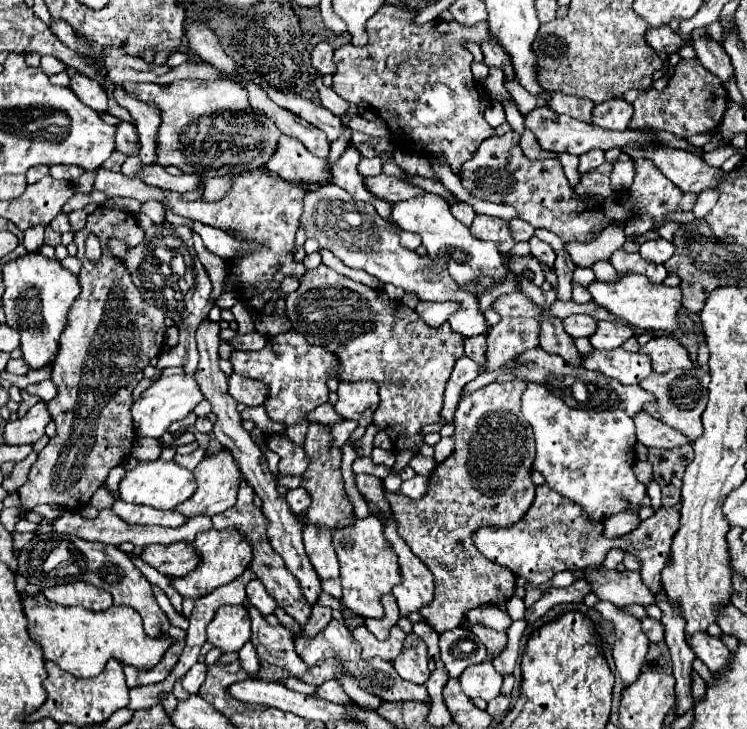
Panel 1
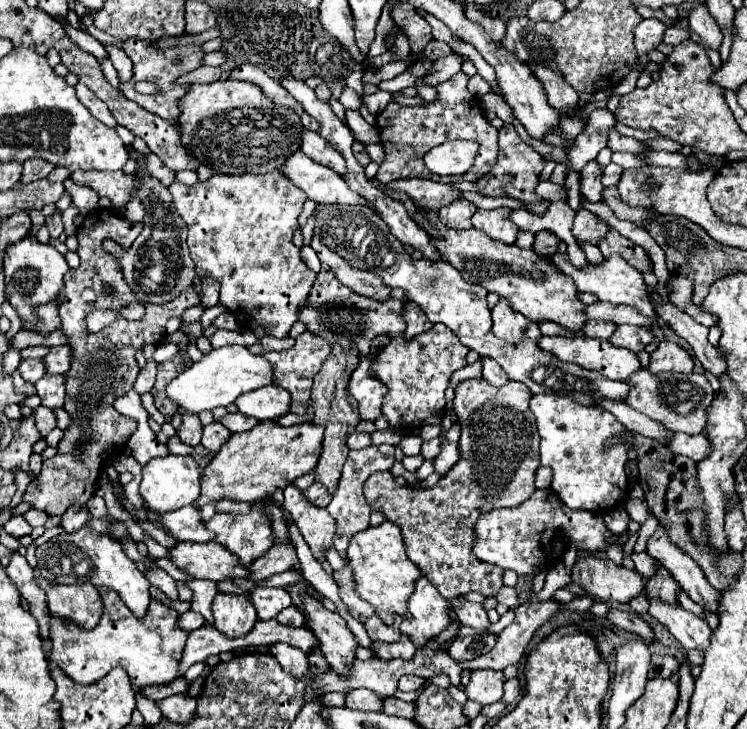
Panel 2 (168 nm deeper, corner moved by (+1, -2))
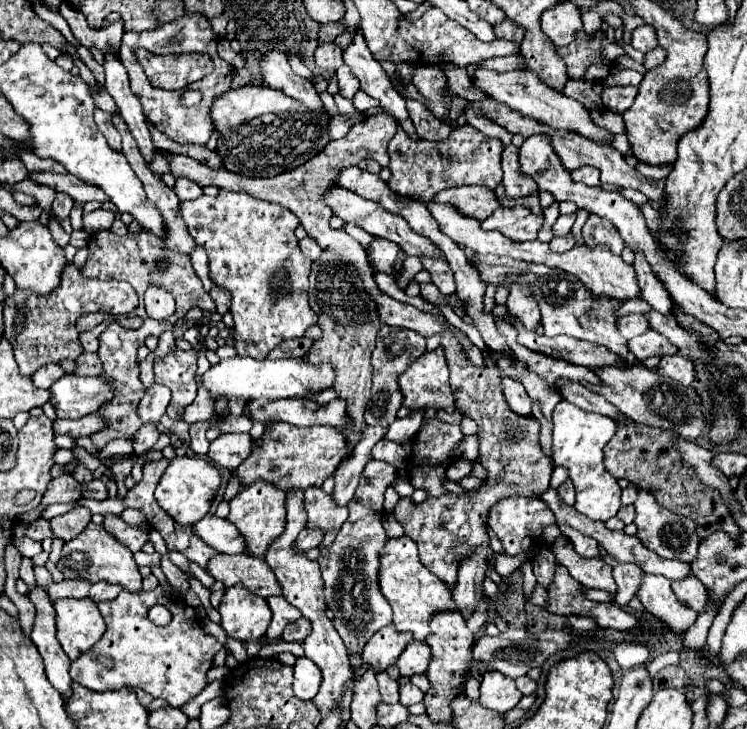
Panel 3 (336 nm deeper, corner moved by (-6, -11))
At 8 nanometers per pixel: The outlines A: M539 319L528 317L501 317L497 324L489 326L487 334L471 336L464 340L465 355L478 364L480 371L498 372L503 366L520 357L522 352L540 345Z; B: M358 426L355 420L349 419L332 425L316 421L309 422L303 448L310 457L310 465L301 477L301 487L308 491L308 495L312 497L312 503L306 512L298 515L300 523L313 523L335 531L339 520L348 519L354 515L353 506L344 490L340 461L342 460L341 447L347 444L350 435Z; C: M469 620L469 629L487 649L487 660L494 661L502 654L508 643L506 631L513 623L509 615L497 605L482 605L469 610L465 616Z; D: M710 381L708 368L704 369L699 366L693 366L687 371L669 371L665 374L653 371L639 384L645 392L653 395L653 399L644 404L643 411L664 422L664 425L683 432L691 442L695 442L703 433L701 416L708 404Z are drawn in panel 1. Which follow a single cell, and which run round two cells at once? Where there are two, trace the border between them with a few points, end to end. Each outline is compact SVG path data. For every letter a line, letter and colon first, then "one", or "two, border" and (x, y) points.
A: two, border (487, 334), (485, 336), (487, 345), (484, 363), (485, 370)
B: two, border (329, 425), (328, 433), (331, 436), (332, 442), (340, 447)
C: two, border (469, 625), (478, 622), (505, 633)
D: one

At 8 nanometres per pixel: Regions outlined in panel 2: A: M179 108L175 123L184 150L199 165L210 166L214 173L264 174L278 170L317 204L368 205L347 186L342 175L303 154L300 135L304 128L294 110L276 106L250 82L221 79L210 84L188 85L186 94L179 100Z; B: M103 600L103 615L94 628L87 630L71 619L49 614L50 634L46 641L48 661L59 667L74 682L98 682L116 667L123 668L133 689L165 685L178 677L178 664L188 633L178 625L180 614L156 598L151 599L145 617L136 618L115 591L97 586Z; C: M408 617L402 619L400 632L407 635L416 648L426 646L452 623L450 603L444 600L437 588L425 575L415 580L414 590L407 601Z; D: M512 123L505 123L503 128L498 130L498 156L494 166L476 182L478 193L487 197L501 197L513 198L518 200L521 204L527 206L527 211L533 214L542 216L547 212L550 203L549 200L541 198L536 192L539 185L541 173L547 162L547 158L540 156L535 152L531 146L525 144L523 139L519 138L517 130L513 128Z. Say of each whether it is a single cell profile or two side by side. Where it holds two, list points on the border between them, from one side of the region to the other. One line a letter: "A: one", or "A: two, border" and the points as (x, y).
A: two, border (300, 148), (292, 153), (278, 169)
B: one
C: one
D: one

